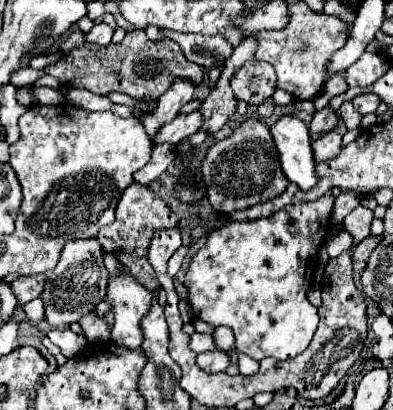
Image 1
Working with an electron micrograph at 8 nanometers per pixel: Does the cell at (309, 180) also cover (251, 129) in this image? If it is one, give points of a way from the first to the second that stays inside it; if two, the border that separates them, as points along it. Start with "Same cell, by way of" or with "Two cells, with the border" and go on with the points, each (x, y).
Two cells, with the border (268, 127), (272, 136), (272, 143), (275, 143), (276, 153), (279, 155), (280, 169), (283, 171), (284, 177), (289, 179), (290, 183)

